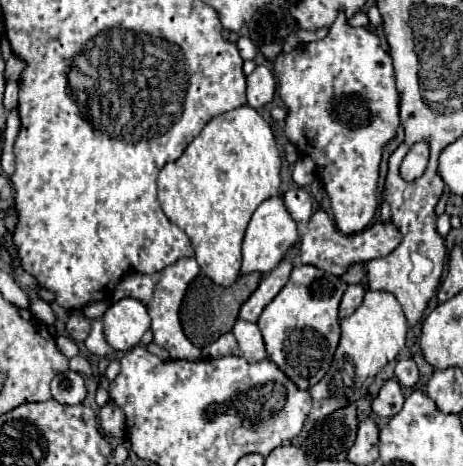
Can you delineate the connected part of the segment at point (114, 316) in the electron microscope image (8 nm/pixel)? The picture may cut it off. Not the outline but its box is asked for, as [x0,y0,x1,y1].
[103,297,151,351]

